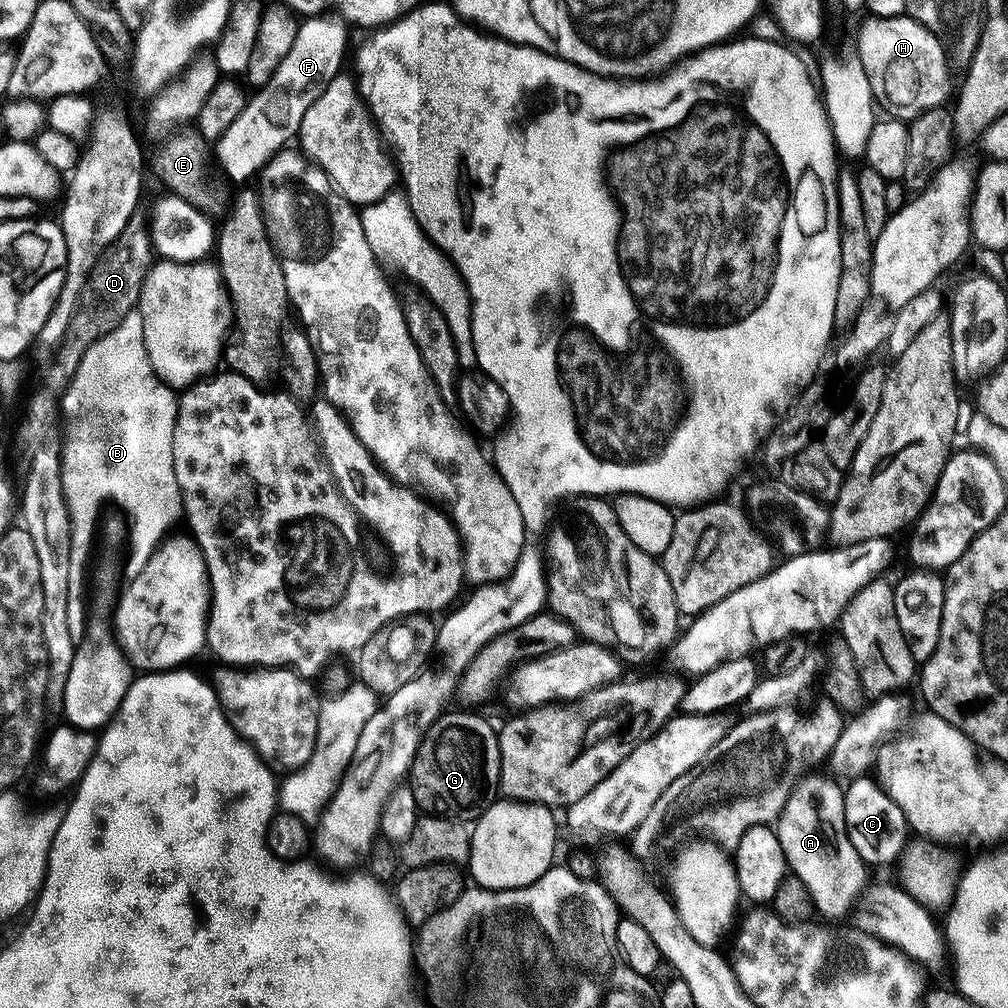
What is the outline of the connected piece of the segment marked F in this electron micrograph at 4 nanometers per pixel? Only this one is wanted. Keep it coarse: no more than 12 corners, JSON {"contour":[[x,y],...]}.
{"contour":[[307,17],[214,154],[229,180],[299,133],[341,71],[347,25]]}

